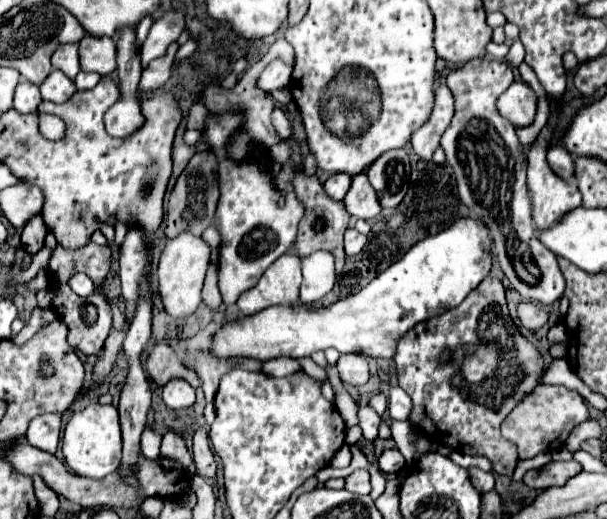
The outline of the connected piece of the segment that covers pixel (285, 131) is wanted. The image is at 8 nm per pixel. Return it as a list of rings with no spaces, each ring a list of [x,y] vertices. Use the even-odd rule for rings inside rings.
[[[274,109],[274,113],[272,113],[272,125],[280,133],[280,137],[290,137],[290,119],[286,117],[284,111]]]

